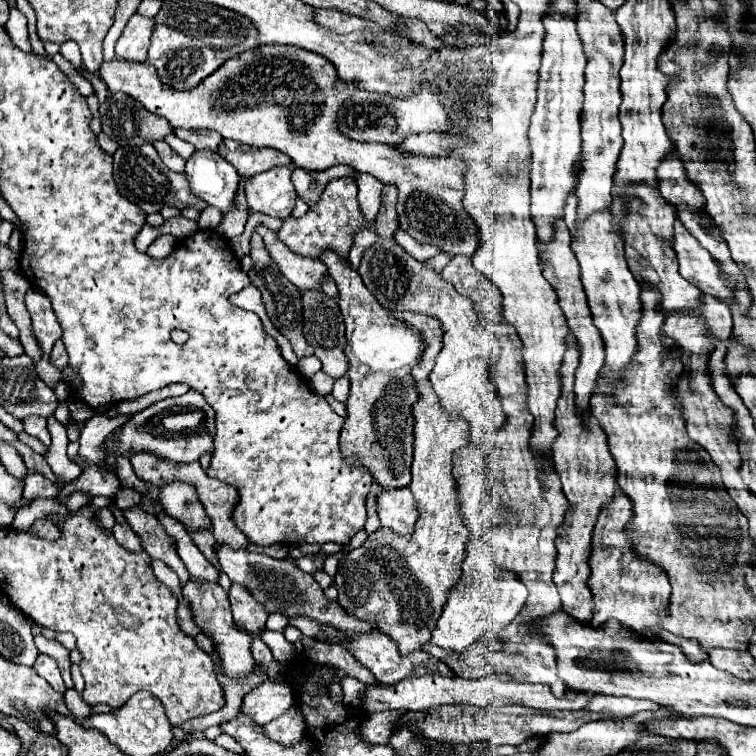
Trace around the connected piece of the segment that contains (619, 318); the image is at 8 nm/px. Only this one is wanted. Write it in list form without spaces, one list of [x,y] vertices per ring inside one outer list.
[[[569,191],[565,201],[563,219],[571,231],[571,249],[581,265],[581,279],[593,321],[605,341],[605,369],[623,371],[637,353],[635,327],[641,317],[639,285],[627,267],[623,237],[613,231],[613,215],[609,215],[609,211],[599,211],[597,215],[589,215],[589,219],[581,219],[577,215],[577,195],[573,195],[573,191]]]

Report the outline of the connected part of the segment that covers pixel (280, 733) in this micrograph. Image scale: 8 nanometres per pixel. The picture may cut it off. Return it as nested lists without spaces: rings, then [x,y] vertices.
[[[295,705],[287,713],[277,717],[275,721],[267,723],[263,729],[265,729],[267,739],[283,741],[285,747],[299,743],[305,737],[305,723],[303,723],[303,717]]]

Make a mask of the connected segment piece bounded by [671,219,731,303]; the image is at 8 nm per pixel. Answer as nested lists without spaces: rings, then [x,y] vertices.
[[[679,219],[675,221],[671,247],[679,261],[679,273],[689,283],[693,283],[695,287],[701,287],[703,293],[709,293],[729,303],[731,293],[727,291],[727,287],[723,287],[725,283],[717,275],[717,263],[713,263],[711,255],[685,231]]]

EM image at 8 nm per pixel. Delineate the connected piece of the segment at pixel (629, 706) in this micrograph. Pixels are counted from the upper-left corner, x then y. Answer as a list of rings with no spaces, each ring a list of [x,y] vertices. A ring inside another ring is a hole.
[[[594,695],[589,707],[590,713],[597,713],[608,719],[626,718],[643,710],[657,710],[659,706],[649,700]]]

